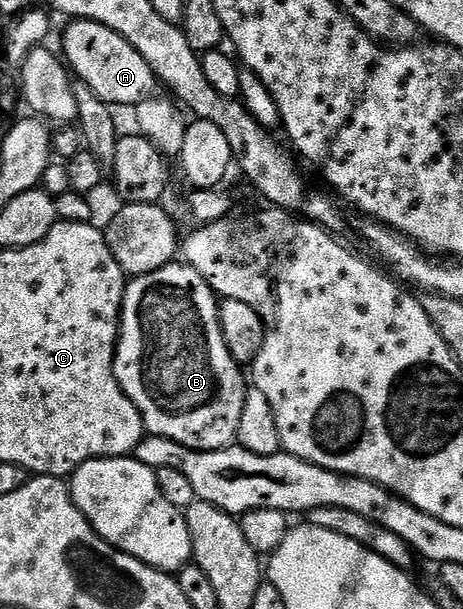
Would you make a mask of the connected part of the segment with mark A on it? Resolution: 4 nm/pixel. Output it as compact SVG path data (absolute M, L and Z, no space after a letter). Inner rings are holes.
M87 18L71 21L69 25L62 34L61 53L73 77L87 85L100 101L114 108L136 108L155 97L154 89L160 86L158 78L152 68L148 68L148 60L144 60L144 56L140 56L140 52L136 52L136 48L132 48L124 36L99 22L89 22Z

